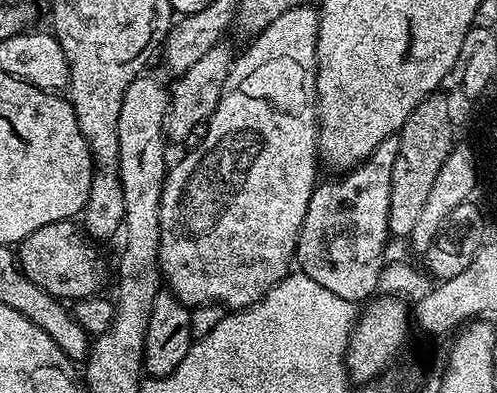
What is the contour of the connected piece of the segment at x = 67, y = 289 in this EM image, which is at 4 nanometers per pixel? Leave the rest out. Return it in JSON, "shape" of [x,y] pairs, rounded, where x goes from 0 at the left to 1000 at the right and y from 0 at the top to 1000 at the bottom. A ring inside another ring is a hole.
{"shape":[[[125,560],[99,565],[82,585],[66,585],[34,626],[38,674],[58,718],[74,718],[82,738],[117,753],[129,768],[149,768],[209,740],[215,723],[215,662],[199,644],[201,623],[157,567]]]}

